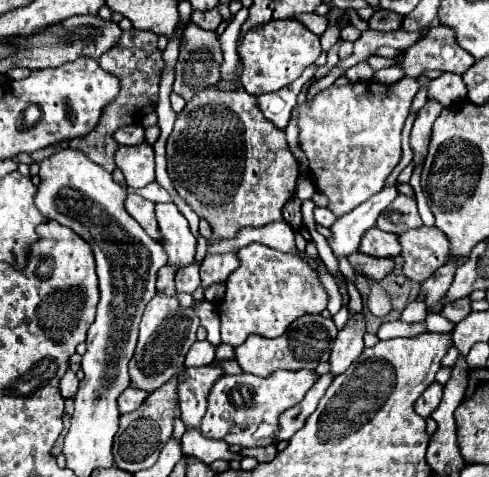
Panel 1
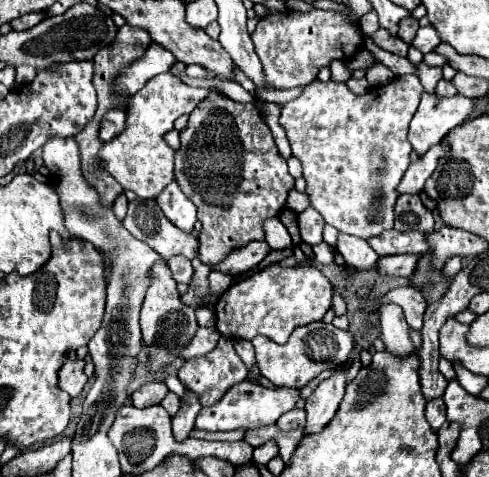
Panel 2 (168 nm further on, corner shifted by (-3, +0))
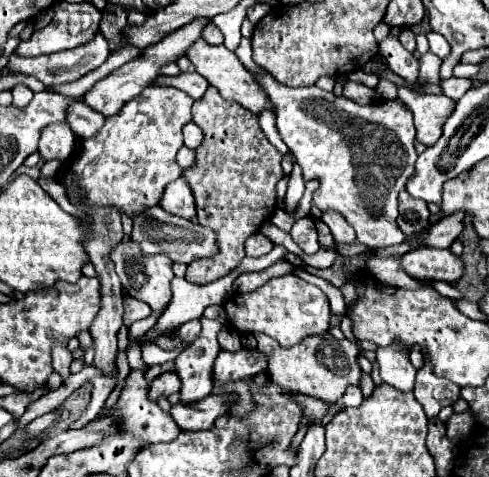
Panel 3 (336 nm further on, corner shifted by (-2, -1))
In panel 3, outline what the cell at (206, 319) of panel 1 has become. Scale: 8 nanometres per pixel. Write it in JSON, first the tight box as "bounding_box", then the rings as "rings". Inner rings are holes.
{"bounding_box":[215,350,267,386],"rings":[[[237,350],[237,352],[219,352],[215,360],[215,386],[221,386],[229,380],[245,380],[259,370],[267,370],[267,356],[259,350]]]}

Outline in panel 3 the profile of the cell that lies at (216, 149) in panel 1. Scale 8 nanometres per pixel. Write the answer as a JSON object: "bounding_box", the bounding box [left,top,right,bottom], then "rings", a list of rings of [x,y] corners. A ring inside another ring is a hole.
{"bounding_box":[183,86,283,284],"rings":[[[209,86],[205,96],[193,104],[193,122],[205,132],[203,144],[195,150],[197,164],[183,172],[197,200],[197,220],[217,232],[219,254],[211,260],[197,260],[187,266],[185,280],[191,284],[209,284],[229,274],[245,256],[243,242],[259,232],[277,208],[275,186],[283,178],[283,154],[265,138],[257,114],[251,114],[237,102],[227,102]]]}

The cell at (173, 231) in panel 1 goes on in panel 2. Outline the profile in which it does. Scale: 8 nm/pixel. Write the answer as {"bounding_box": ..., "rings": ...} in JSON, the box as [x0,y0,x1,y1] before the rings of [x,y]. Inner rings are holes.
{"bounding_box":[156,181,196,233],"rings":[[[172,181],[158,197],[156,197],[162,213],[176,225],[178,229],[184,229],[184,233],[192,233],[196,219],[196,205],[180,191],[176,181]]]}

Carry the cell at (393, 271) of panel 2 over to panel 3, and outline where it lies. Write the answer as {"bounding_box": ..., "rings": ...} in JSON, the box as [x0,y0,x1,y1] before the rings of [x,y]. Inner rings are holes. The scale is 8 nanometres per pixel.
{"bounding_box":[401,248,465,282],"rings":[[[419,248],[413,252],[407,252],[401,260],[401,266],[405,272],[417,280],[429,278],[429,280],[445,280],[445,282],[457,282],[465,274],[465,264],[461,256],[455,256],[449,248]]]}

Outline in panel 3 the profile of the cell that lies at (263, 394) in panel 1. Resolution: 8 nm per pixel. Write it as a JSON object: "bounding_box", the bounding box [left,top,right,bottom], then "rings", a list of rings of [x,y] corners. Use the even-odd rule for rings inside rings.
{"bounding_box":[169,394,235,430],"rings":[[[209,394],[199,402],[191,402],[191,406],[183,406],[183,402],[173,404],[169,414],[181,430],[207,430],[213,426],[215,418],[229,412],[229,404],[233,400],[235,400],[235,394],[229,394],[229,396]]]}

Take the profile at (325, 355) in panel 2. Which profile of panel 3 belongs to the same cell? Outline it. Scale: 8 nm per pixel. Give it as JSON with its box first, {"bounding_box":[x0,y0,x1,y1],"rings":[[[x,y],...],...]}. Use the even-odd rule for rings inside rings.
{"bounding_box":[255,332,361,404],"rings":[[[329,332],[313,338],[305,338],[303,342],[283,348],[279,346],[271,336],[267,334],[255,334],[259,350],[267,354],[269,366],[267,372],[271,374],[271,380],[283,388],[297,390],[301,394],[319,398],[327,404],[333,404],[343,398],[349,386],[359,386],[361,382],[361,368],[359,368],[359,346],[357,342],[349,340],[335,340]]]}

